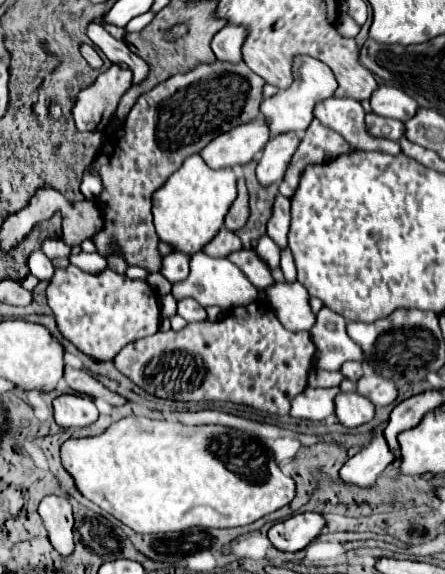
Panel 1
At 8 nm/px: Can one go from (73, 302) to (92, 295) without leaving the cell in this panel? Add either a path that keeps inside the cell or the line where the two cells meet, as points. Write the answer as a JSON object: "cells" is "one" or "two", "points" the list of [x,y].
{"cells":"one","points":[[83,299]]}

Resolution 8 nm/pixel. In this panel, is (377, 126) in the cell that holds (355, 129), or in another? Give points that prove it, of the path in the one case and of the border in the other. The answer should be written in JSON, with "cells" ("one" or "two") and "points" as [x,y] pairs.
{"cells":"two","points":[[365,114],[366,128],[373,137],[384,137],[393,141],[399,141]]}

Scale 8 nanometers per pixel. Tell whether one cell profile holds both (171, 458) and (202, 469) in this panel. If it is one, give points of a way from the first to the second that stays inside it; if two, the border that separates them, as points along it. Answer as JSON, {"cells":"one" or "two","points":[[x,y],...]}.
{"cells":"one","points":[[187,468]]}

